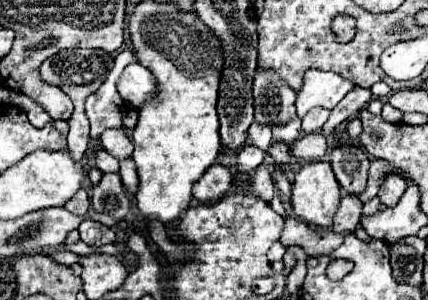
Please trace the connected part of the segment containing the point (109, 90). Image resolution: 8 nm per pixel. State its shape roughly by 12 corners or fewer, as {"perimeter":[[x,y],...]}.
{"perimeter":[[131,49],[117,55],[105,83],[87,99],[91,139],[121,123],[123,99],[117,79],[129,63]]}

